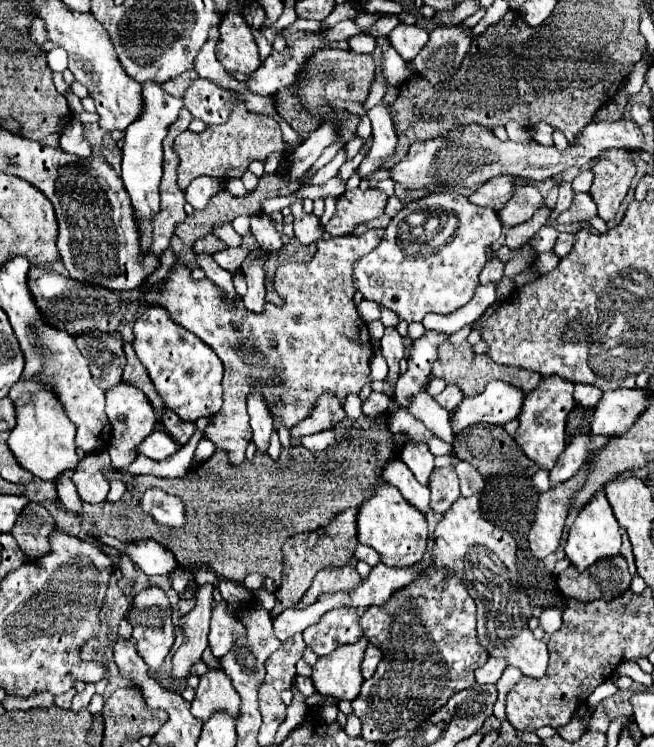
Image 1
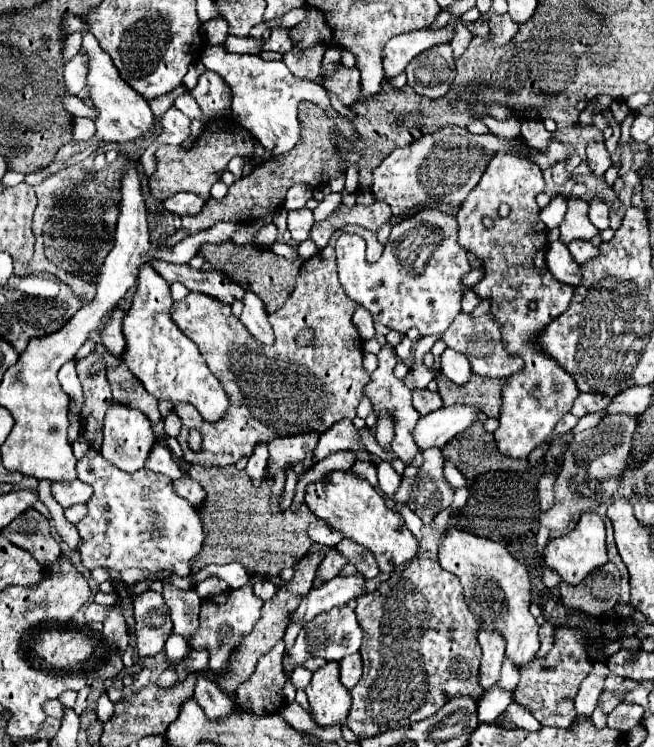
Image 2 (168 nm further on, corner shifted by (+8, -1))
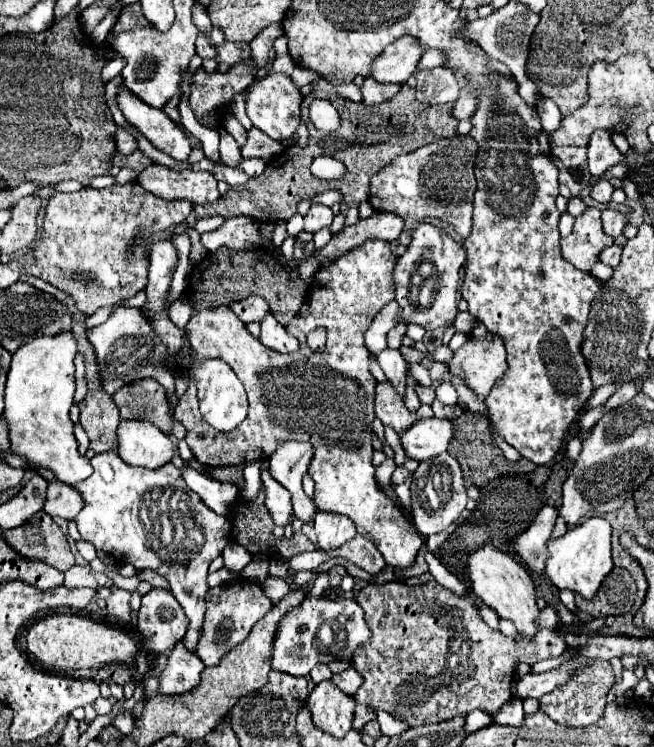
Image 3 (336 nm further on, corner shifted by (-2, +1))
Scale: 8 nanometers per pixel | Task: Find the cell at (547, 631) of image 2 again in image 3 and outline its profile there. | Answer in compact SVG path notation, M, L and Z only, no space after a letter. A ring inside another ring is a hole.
M401 581L367 585L359 591L357 603L365 611L365 621L373 637L353 655L353 663L365 679L355 693L355 701L373 711L387 711L409 727L447 721L475 709L495 715L511 699L509 689L515 677L515 663L537 663L541 659L559 657L567 647L565 639L553 629L541 629L537 639L519 639L517 645L503 633L487 627L479 615L475 599L469 595L457 595L437 581L427 581L423 585L405 585Z

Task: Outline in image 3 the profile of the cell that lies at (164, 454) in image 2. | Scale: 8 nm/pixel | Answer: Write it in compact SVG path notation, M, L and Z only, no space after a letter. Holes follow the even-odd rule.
M185 465L181 469L181 475L187 483L189 489L193 489L201 499L203 503L213 509L215 513L219 515L227 515L235 497L237 497L237 487L231 485L231 483L219 483L203 473L199 473L197 469Z

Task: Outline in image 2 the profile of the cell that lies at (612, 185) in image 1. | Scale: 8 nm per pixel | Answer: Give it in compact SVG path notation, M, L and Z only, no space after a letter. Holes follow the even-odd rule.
M599 199L591 201L591 203L589 203L589 219L591 219L591 223L593 223L599 231L607 229L607 227L609 227L609 207L607 207L603 201L599 201Z

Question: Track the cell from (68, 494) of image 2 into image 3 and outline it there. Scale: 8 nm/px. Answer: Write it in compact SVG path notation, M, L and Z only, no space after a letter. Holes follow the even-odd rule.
M61 481L49 483L47 501L43 507L45 513L49 513L51 517L63 517L71 521L81 509L83 509L83 495L79 495L79 491Z

